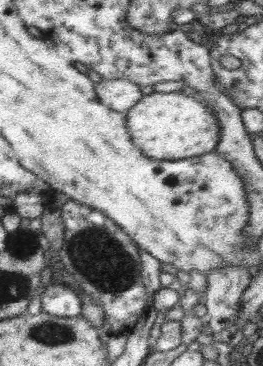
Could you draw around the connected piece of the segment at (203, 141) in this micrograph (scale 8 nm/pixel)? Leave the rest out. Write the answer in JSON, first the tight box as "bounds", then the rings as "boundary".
{"bounds":[127,92,219,160],"boundary":[[[153,92],[144,95],[127,116],[127,131],[133,143],[149,159],[181,160],[214,152],[219,144],[219,123],[215,113],[191,96],[180,92]]]}

